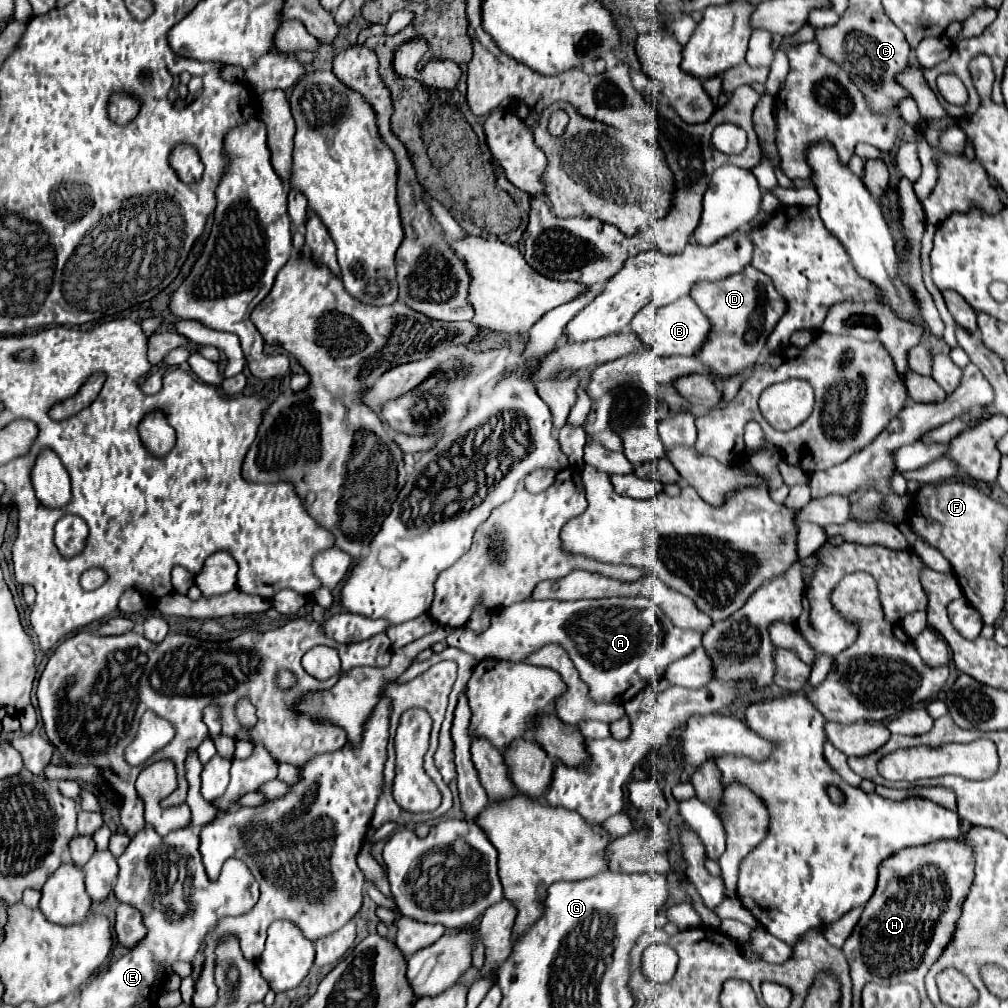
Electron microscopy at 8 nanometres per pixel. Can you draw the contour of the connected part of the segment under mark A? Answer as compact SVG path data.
M643 595L637 597L605 597L605 599L581 599L581 601L521 601L503 609L495 609L491 615L491 625L483 633L475 633L469 627L455 629L447 643L451 647L463 649L465 653L473 655L475 659L497 659L497 661L511 661L521 663L535 651L539 651L545 645L557 643L573 661L575 669L579 671L579 679L589 687L589 697L595 703L627 703L633 699L641 689L647 687L647 683L661 679L661 673L667 669L669 663L693 653L701 645L701 633L679 629L673 625L665 613L655 603Z

